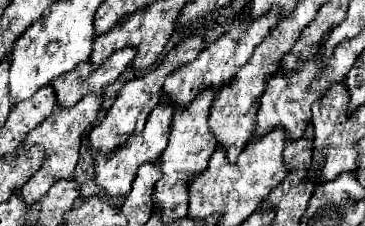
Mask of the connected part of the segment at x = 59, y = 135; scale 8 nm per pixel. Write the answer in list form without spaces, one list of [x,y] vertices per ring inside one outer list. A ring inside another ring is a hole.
[[[87,94],[85,98],[81,98],[81,102],[77,102],[77,106],[55,108],[53,114],[49,114],[49,118],[45,118],[45,122],[41,122],[41,126],[37,126],[37,130],[31,130],[27,134],[27,138],[23,142],[25,148],[31,148],[35,144],[43,144],[45,146],[43,166],[31,176],[31,180],[27,184],[23,184],[23,198],[25,198],[27,204],[35,204],[51,188],[51,184],[55,184],[61,178],[69,178],[75,172],[77,162],[79,162],[81,138],[83,138],[85,130],[99,116],[101,104],[103,104],[103,96],[99,96],[99,94]]]

